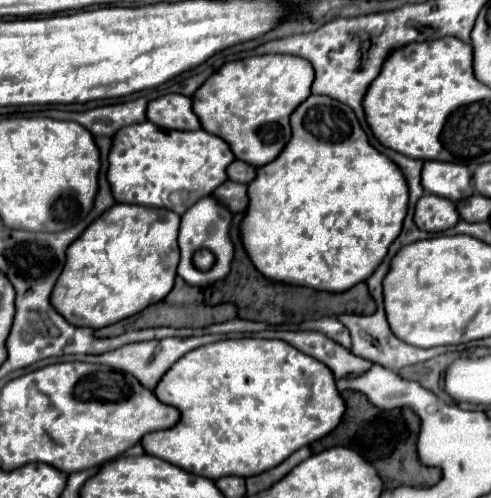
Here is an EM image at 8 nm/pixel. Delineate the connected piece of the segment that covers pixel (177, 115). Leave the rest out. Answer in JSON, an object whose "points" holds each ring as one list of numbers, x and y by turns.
{"points":[[178,93,162,95,150,101,146,117,148,121,152,121,162,129,180,129,180,131,200,129,200,121,192,111,192,99]]}

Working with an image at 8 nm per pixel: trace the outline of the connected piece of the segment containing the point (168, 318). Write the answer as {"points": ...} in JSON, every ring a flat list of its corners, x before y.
{"points":[[180,277,176,279,174,283,174,289,166,295,166,299,162,303,156,303,156,305,150,305,148,309,144,309,142,313,134,315,134,317,128,317,120,323,114,323,110,327,104,327,104,329,98,329,96,335,98,337,112,337,112,335,122,335,124,331,130,331,130,329,144,329,144,327,208,327,212,323,222,323,222,321,230,321,230,319,236,319,236,305,232,303,224,303,224,305,216,305,216,307,208,307,200,301,200,293,196,295,196,287,190,287,186,285]]}

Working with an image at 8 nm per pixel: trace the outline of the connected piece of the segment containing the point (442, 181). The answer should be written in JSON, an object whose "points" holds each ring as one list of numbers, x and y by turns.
{"points":[[426,161,422,169,422,187,424,191,450,199,454,203,474,195,472,171,468,165,460,163]]}

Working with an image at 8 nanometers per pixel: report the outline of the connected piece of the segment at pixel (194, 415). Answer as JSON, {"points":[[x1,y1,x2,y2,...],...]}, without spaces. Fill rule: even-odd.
{"points":[[224,339,218,343,210,343,204,345,200,349,194,349,192,353,186,353,180,361,176,361,168,373,160,379,158,387,154,389,156,397,176,409,180,409,182,413,182,421,170,429,164,431,154,431,142,437,142,447,146,453,152,453,154,457,164,457,164,461,172,461,172,465,180,465,182,469,188,469,190,473,200,473,204,477,212,477,214,481,224,477,224,475,240,475,240,477,250,477,250,475,258,475,264,473,276,465,280,465,284,459,288,459,294,451,298,451,304,445,310,445,316,439,322,439,324,435,328,435,332,429,336,429,336,425,342,421,342,415,346,411,346,403,340,397,336,383,334,383,334,373,320,365,320,361,316,361,314,357,308,357,304,353,300,353,298,349,294,349,292,345,288,345,286,341,276,341,276,339]]}

